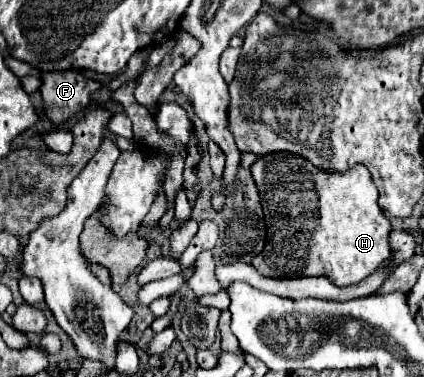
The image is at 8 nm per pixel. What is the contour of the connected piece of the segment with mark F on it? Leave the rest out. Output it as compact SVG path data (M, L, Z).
M79 69L49 71L41 75L41 81L45 111L55 125L65 123L69 117L87 107L91 93L101 89L99 81L85 77Z

